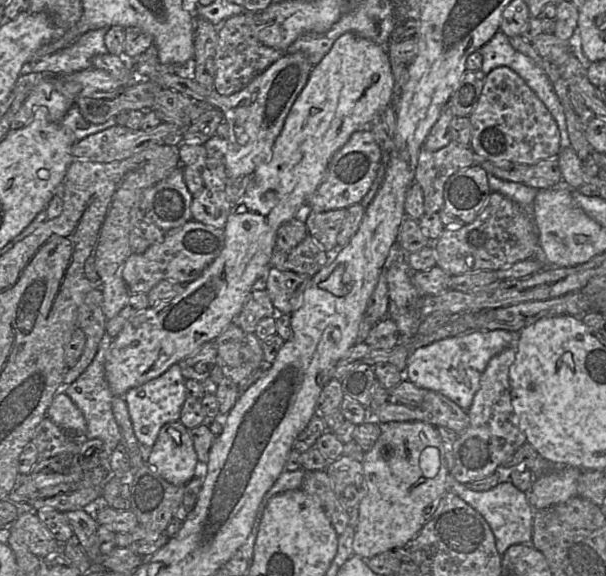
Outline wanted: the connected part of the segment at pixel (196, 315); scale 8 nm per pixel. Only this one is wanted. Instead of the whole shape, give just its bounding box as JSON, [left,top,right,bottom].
[105,33,394,396]

